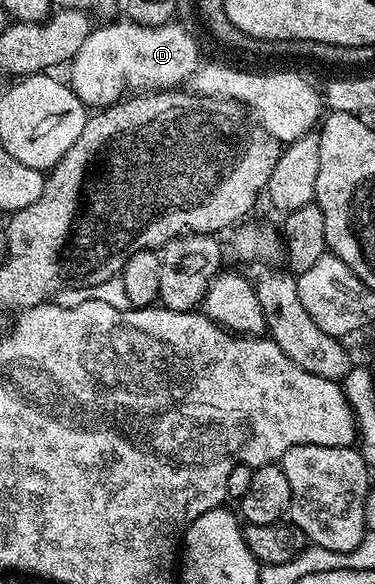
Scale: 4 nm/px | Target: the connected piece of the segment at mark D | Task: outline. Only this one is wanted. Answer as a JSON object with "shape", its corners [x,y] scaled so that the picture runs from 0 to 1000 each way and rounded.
{"shape":[[[277,38],[269,45],[248,46],[245,57],[235,60],[229,68],[219,72],[219,79],[208,79],[208,89],[197,92],[192,103],[187,104],[187,118],[192,116],[192,137],[187,135],[187,149],[195,158],[200,158],[203,166],[213,170],[213,173],[232,173],[235,164],[235,147],[251,147],[253,154],[261,158],[288,158],[293,161],[304,158],[320,156],[325,151],[352,151],[363,154],[389,154],[413,147],[429,147],[437,151],[448,151],[456,147],[480,147],[480,144],[504,135],[520,125],[528,111],[536,108],[533,96],[523,91],[523,68],[509,62],[507,57],[499,55],[496,50],[488,48],[485,43],[469,41],[472,38],[451,38],[445,41],[424,41],[419,48],[403,48],[400,45],[379,45],[376,41],[355,41],[349,38],[328,38],[331,41],[283,41],[293,38]]]}

